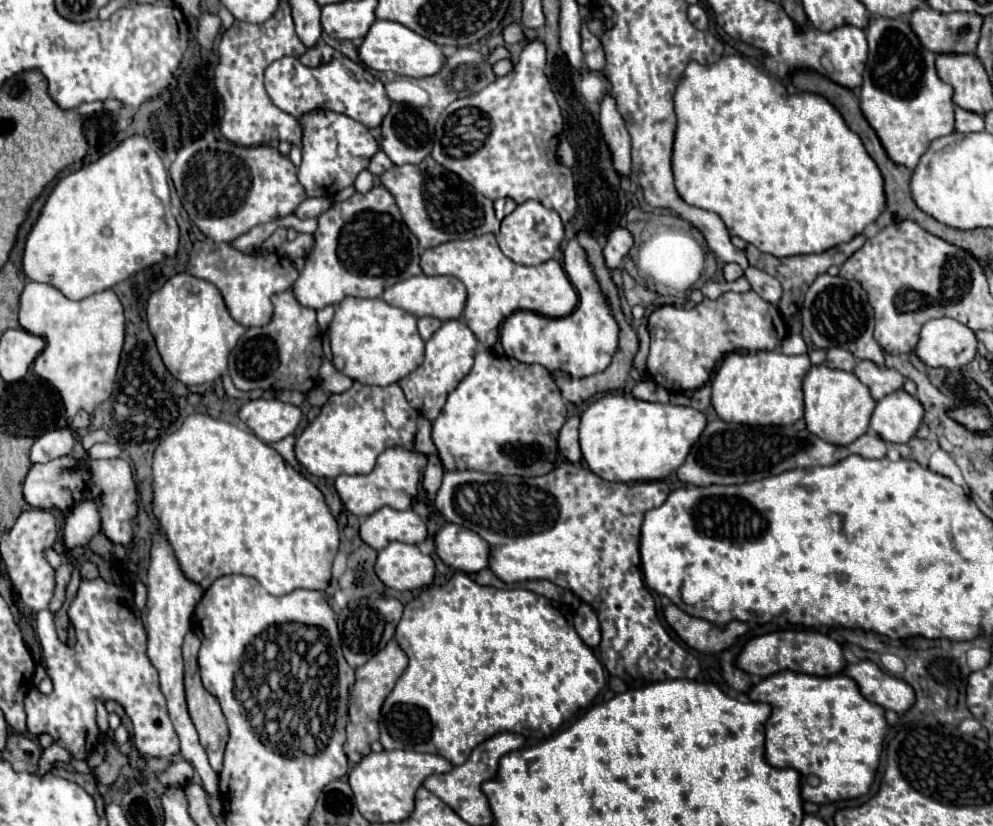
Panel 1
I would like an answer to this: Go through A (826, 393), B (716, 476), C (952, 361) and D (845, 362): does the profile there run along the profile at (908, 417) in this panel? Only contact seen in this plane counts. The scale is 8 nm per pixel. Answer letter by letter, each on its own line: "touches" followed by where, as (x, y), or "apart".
A: touches (870, 415)
B: touches (877, 435)
C: apart
D: apart

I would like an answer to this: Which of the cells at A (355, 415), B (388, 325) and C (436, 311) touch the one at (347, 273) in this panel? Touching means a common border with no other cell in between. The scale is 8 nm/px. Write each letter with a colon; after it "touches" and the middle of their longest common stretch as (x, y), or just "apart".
A: apart
B: touches (357, 297)
C: touches (399, 281)

